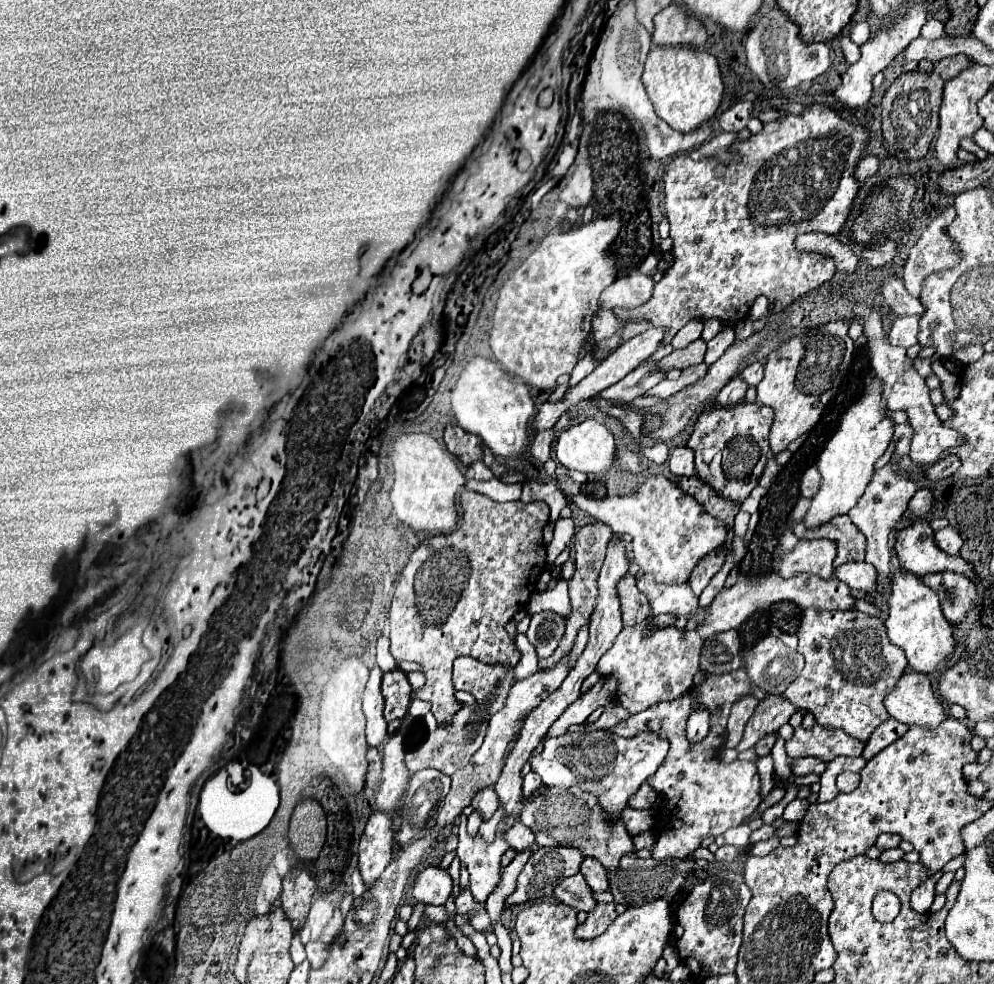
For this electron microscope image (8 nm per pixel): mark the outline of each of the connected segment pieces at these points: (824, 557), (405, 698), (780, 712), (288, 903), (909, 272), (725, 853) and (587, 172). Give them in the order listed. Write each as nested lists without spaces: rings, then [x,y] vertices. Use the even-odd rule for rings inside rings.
[[[800,540],[790,552],[782,554],[778,574],[790,578],[796,574],[818,574],[820,578],[832,578],[836,546],[830,540]]]
[[[396,668],[392,672],[386,672],[382,678],[382,696],[384,696],[384,718],[388,722],[388,732],[394,734],[398,726],[402,724],[402,718],[408,712],[410,706],[410,694],[412,688],[408,684],[406,672]]]
[[[768,694],[758,708],[754,710],[754,714],[750,716],[746,728],[744,728],[744,736],[738,744],[738,752],[744,752],[748,748],[752,748],[760,738],[764,738],[766,734],[774,734],[780,730],[780,726],[784,726],[790,716],[796,712],[796,708],[786,702],[780,694]]]
[[[292,868],[284,878],[282,878],[284,890],[282,890],[282,908],[286,912],[286,918],[292,920],[294,928],[300,930],[302,924],[306,922],[310,902],[314,896],[314,880],[310,878],[308,870],[304,868]]]
[[[948,206],[938,214],[922,232],[920,240],[910,248],[910,256],[902,270],[902,280],[906,290],[918,298],[922,280],[938,270],[946,270],[958,262],[958,252],[950,246],[950,234],[946,228],[956,218],[954,206]]]
[[[722,846],[722,848],[718,848],[718,852],[714,854],[714,858],[716,858],[718,862],[732,862],[732,860],[736,860],[738,856],[740,856],[740,850],[734,848],[734,846]]]
[[[584,160],[574,168],[574,174],[566,188],[560,192],[560,200],[566,204],[574,204],[572,208],[584,208],[592,200],[592,168],[590,162]]]

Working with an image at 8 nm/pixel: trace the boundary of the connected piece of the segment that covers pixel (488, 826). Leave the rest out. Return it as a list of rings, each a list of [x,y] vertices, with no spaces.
[[[499,807],[492,816],[492,818],[490,818],[490,820],[480,825],[479,833],[485,842],[491,843],[494,840],[497,826],[503,815],[504,815],[504,810],[503,808]]]

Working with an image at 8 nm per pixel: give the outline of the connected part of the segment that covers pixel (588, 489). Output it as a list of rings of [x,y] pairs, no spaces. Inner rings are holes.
[[[586,482],[586,484],[582,484],[582,492],[592,498],[604,498],[606,486],[604,486],[604,482]]]

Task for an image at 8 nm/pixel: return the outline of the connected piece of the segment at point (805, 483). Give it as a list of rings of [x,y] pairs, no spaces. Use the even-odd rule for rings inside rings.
[[[810,466],[810,468],[802,474],[800,494],[802,494],[804,498],[814,498],[814,494],[818,492],[818,486],[820,486],[820,474],[818,474],[816,466]]]

